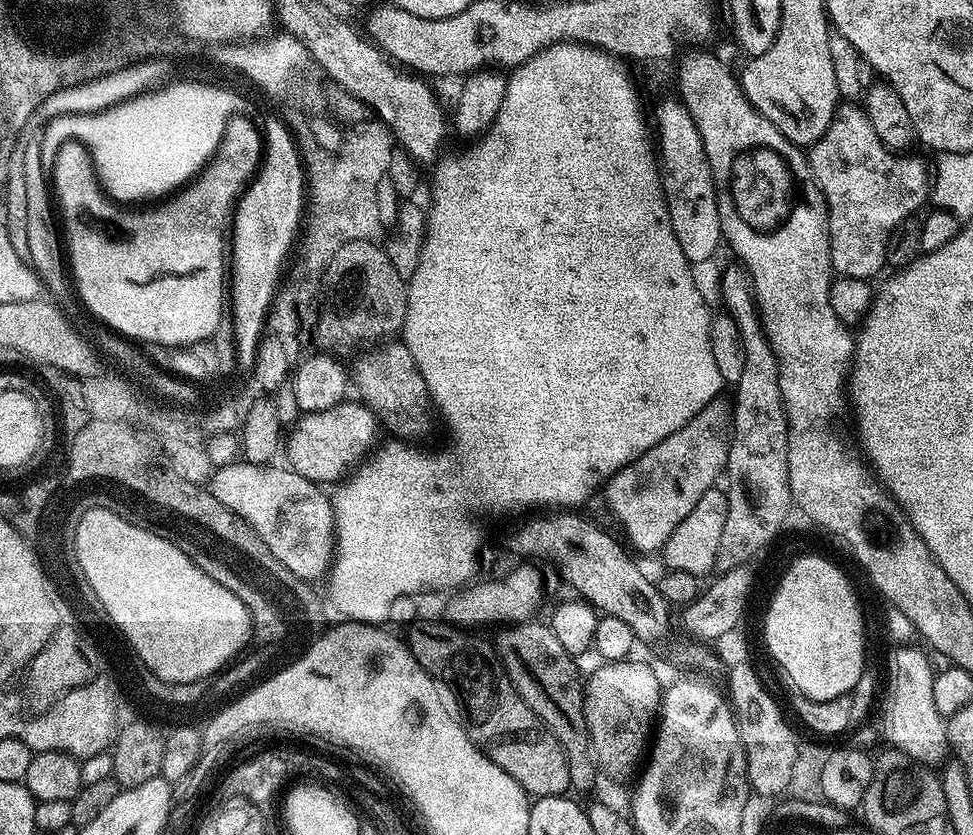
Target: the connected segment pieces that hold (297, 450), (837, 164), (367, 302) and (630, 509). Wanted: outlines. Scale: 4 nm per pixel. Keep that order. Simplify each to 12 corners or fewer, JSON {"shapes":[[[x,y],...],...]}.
{"shapes":[[[345,399],[301,415],[289,461],[321,486],[373,451],[378,416]],[[863,107],[807,153],[832,267],[871,281],[890,234],[930,196]],[[373,240],[346,241],[314,329],[335,358],[401,331],[408,285]],[[717,398],[619,468],[605,506],[640,552],[725,475],[732,404]]]}

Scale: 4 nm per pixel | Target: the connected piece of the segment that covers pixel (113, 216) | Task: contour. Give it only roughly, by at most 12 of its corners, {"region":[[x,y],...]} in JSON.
{"region":[[228,124],[187,186],[111,209],[56,160],[80,300],[132,342],[212,338],[264,155]]}

